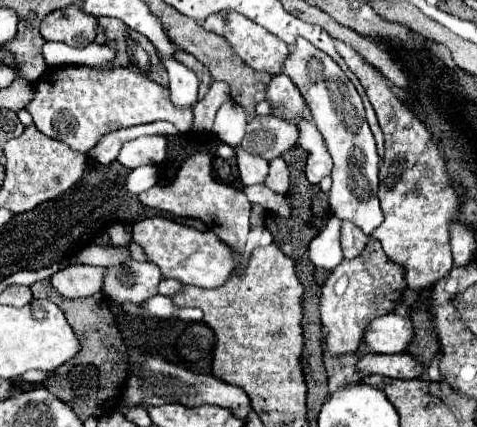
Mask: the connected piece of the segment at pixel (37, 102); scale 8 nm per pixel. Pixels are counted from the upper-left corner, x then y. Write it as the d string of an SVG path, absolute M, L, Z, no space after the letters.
M57 65L35 83L35 95L25 109L41 133L67 143L79 153L87 153L103 133L153 121L169 121L179 131L189 131L193 111L179 109L169 99L169 89L149 81L129 67L99 69L89 65Z

